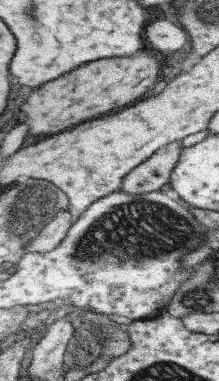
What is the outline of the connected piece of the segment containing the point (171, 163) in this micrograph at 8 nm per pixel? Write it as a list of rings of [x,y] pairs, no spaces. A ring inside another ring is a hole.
[[[181,140],[157,150],[146,162],[125,177],[120,191],[133,195],[159,191],[172,178],[182,153]]]

